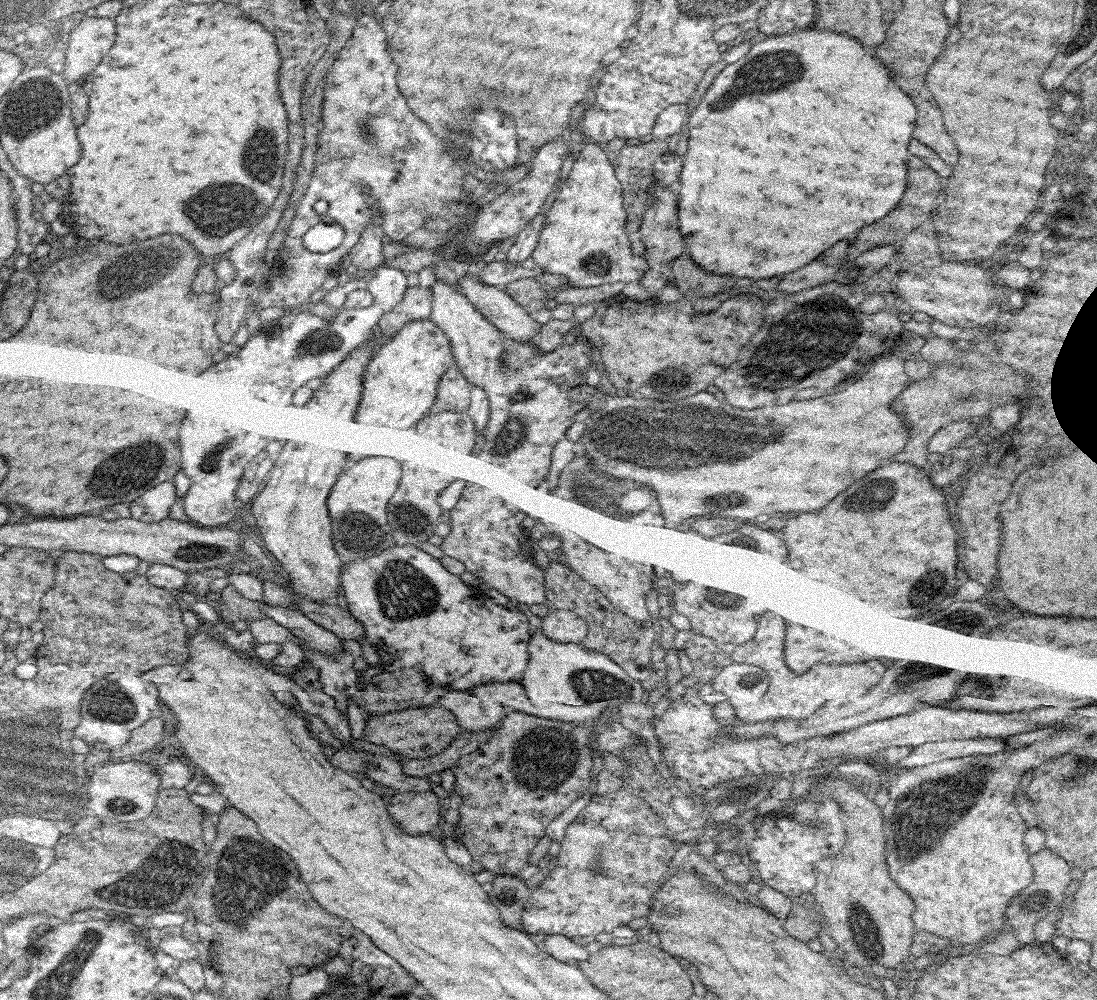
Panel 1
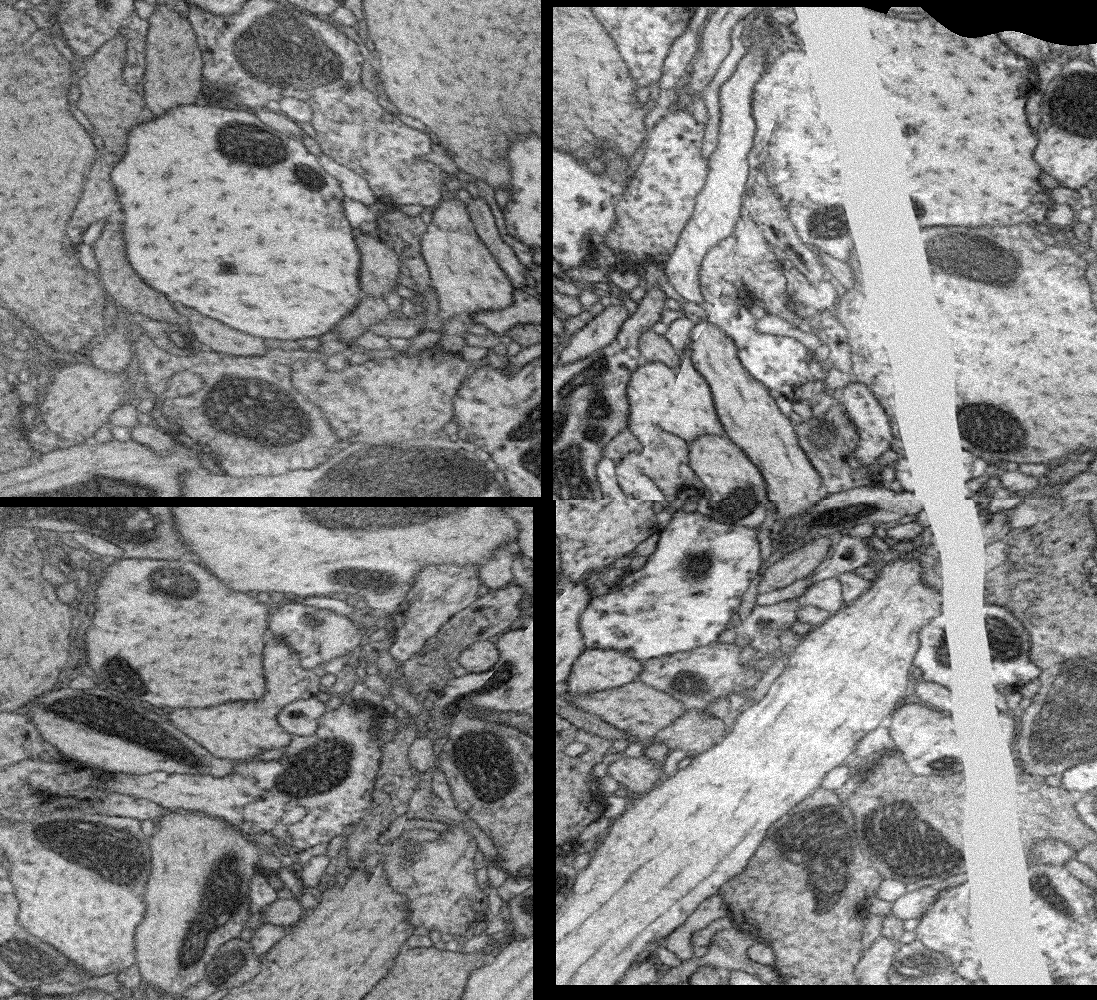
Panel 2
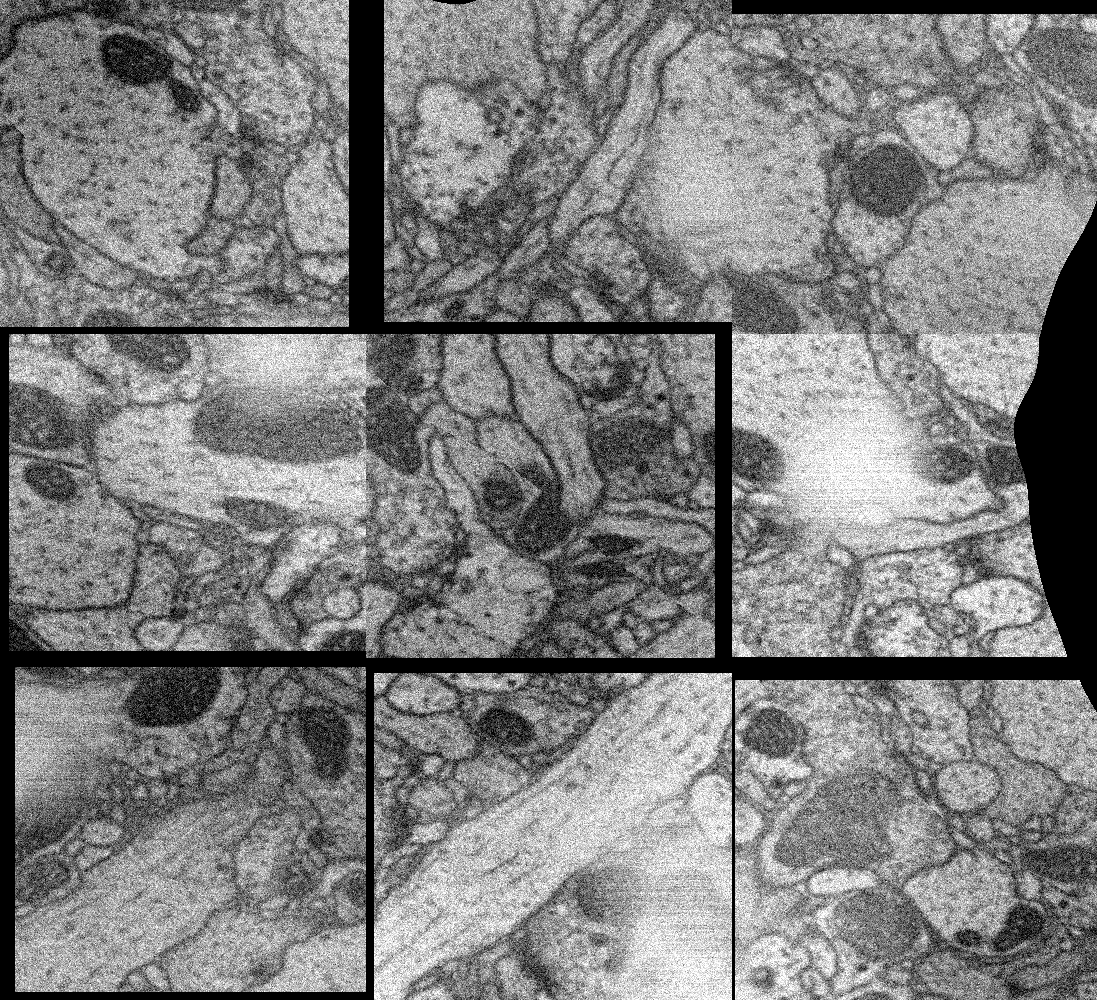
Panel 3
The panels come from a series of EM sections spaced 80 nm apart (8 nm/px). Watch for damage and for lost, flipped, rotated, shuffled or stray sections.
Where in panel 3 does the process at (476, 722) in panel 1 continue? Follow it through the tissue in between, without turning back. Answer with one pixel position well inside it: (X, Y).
(419, 693)

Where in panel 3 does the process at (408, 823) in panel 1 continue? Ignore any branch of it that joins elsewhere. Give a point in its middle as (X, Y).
(432, 795)

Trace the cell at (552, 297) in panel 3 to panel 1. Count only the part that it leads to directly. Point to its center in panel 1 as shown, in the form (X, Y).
(292, 511)

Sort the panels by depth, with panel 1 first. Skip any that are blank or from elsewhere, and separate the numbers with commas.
1, 2, 3

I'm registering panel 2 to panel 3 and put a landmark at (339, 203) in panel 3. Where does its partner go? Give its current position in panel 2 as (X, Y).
(483, 253)

